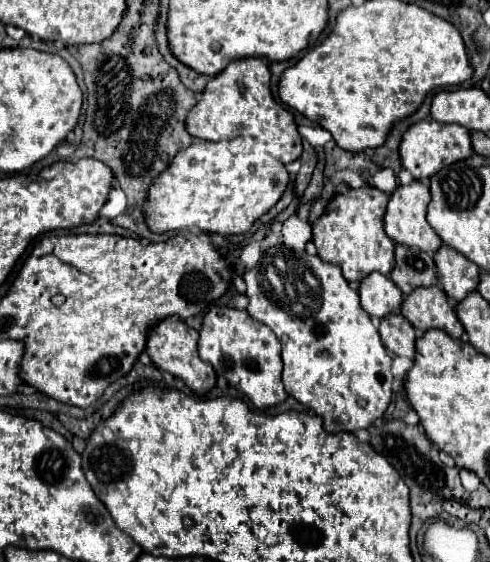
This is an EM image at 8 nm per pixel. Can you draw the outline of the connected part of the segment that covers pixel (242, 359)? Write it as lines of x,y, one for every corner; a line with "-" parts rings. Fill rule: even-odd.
215,305
205,313
199,335
199,357
209,361
217,375
223,375
229,383
237,385
255,407
271,407
287,399
281,383
283,363
279,357
279,341
267,325
249,317
247,311

